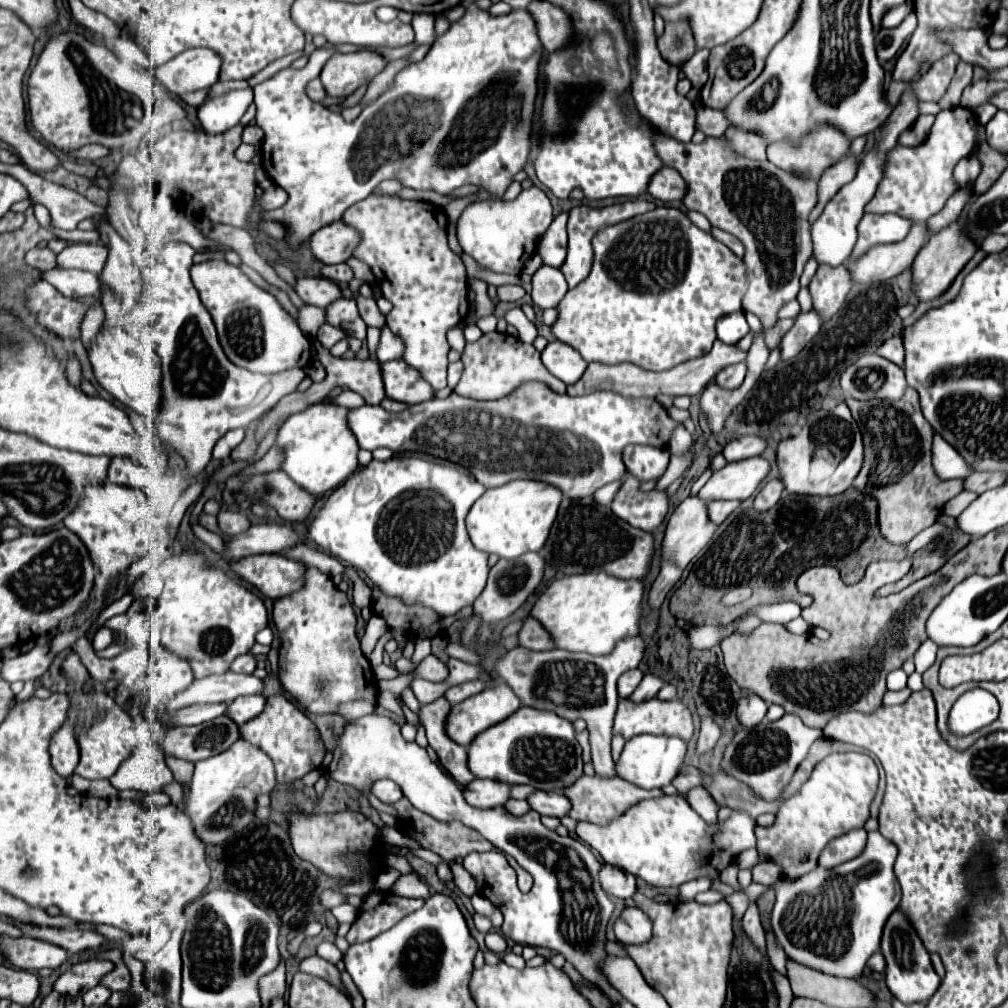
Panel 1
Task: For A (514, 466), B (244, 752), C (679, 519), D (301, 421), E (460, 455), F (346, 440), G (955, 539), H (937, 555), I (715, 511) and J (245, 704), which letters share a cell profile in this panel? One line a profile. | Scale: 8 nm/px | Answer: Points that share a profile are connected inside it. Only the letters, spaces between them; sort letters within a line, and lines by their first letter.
A E
B
C
D F
G H
I
J

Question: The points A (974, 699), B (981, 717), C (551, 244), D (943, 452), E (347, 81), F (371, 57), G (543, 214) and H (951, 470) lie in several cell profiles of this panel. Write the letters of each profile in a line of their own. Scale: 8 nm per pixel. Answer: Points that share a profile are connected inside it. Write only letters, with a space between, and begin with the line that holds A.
A B
C
D H
E F
G

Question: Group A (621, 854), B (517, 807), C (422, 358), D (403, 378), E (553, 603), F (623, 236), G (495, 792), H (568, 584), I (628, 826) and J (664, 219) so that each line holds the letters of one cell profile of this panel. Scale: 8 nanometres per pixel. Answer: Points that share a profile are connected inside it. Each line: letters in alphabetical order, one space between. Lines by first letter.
A I
B
C
D
E H
F J
G

